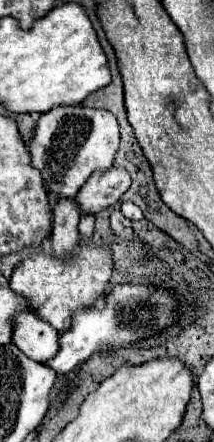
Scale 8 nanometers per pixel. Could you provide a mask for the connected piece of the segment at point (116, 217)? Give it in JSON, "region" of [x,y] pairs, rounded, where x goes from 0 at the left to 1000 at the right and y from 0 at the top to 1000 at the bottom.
{"region":[[[537,468],[519,477],[519,518],[565,532],[575,541],[621,541],[631,545],[631,532],[621,532],[621,514],[612,514],[612,500],[593,491],[575,491],[565,473]]]}

